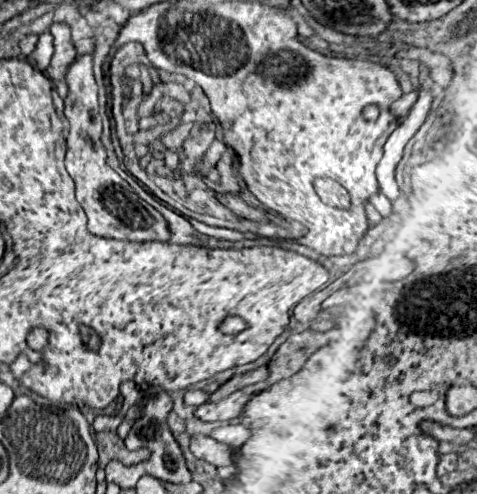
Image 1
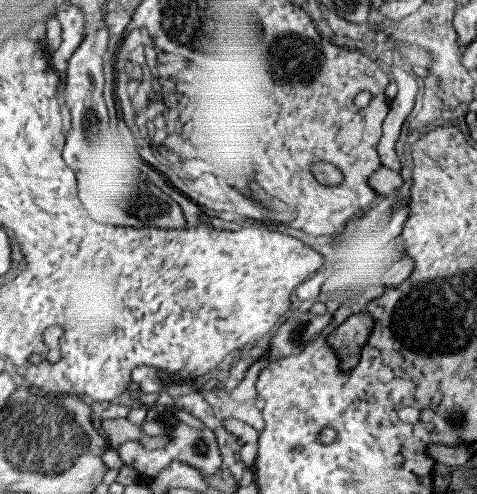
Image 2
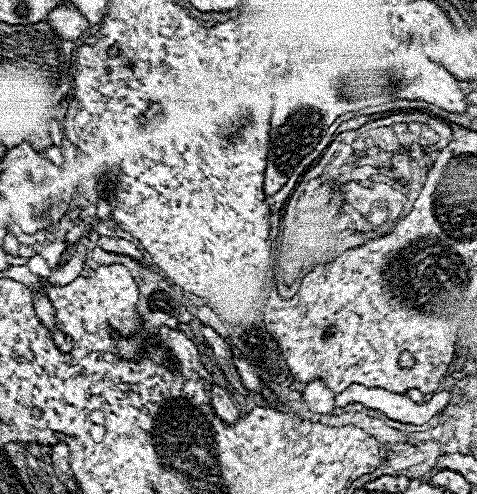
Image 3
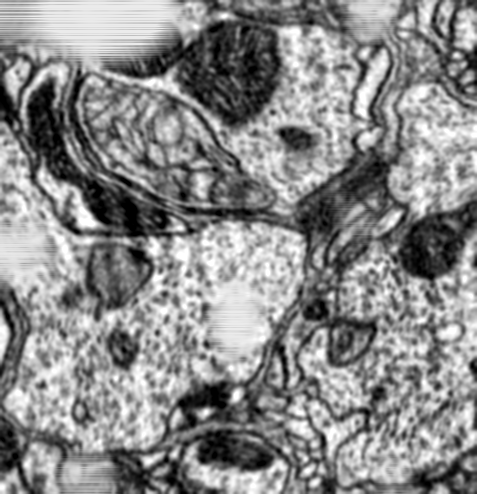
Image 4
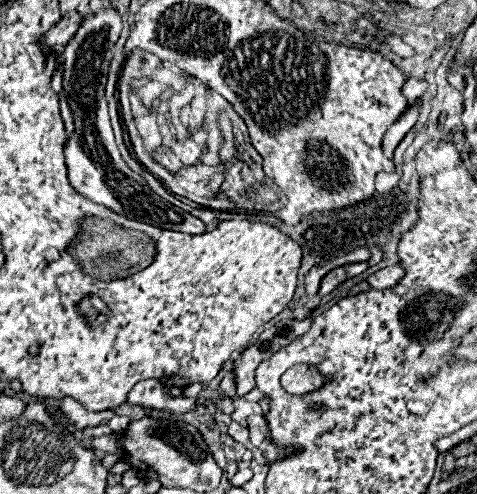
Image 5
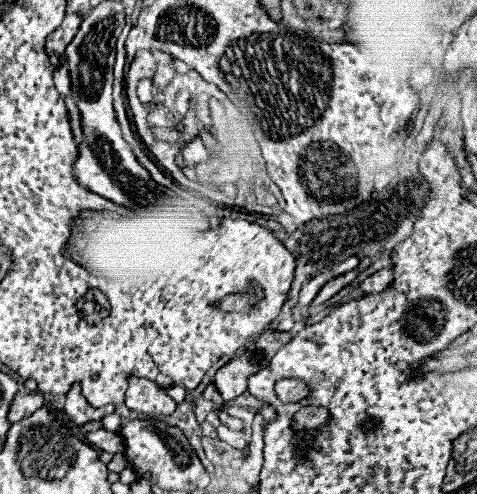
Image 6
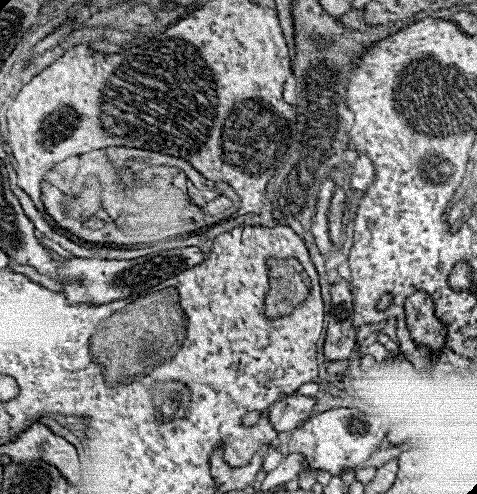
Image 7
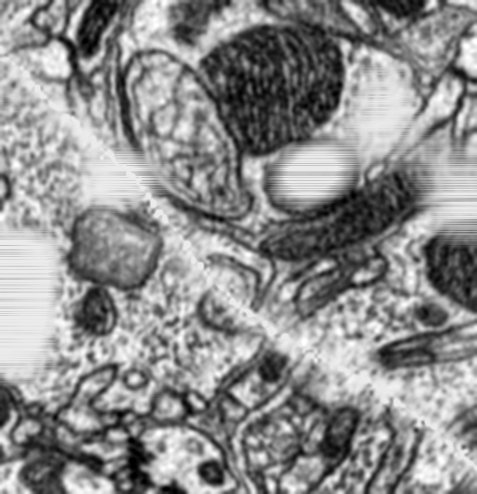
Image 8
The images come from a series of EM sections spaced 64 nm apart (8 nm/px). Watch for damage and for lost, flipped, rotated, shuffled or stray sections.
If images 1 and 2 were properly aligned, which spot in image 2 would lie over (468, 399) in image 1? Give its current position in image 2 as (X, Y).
(462, 420)

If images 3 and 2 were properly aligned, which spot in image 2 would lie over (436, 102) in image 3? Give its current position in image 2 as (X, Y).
(111, 48)

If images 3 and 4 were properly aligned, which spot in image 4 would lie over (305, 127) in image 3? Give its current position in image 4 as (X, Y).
(106, 204)

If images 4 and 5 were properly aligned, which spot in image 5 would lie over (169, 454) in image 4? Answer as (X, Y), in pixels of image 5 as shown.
(120, 418)

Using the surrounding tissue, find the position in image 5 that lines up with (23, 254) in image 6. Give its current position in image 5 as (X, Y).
(16, 251)

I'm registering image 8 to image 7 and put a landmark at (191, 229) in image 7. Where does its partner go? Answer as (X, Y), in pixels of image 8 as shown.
(189, 204)

